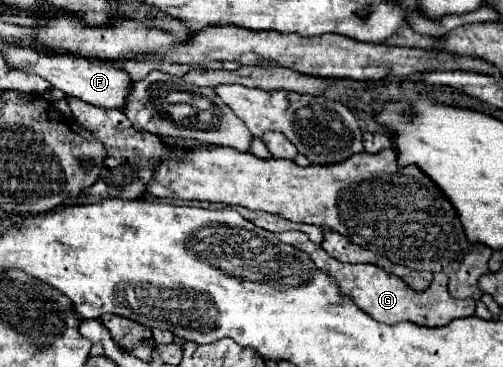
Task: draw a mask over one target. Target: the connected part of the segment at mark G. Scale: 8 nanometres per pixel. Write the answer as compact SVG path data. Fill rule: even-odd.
M312 241L296 245L296 249L308 253L314 259L314 263L318 265L318 269L322 273L328 273L336 281L340 293L350 297L362 311L372 315L376 321L382 321L388 325L394 325L400 321L410 321L410 323L416 323L420 327L442 327L454 319L474 315L474 307L476 307L474 299L452 299L446 293L448 277L444 273L434 275L430 289L426 289L422 293L414 293L414 291L406 289L406 285L402 285L402 281L398 277L388 275L384 269L380 269L376 265L340 263L334 257L330 257L320 245L314 245Z

